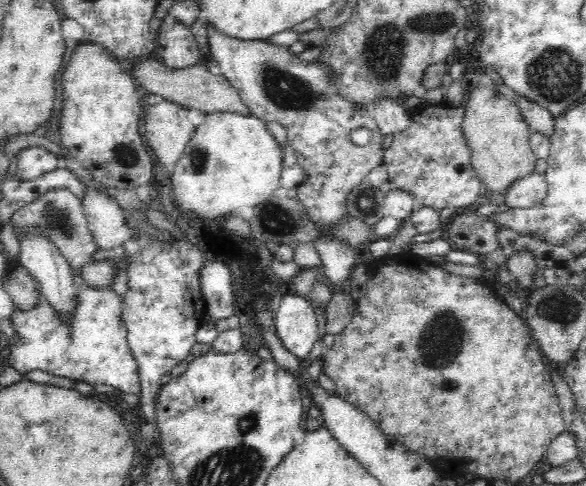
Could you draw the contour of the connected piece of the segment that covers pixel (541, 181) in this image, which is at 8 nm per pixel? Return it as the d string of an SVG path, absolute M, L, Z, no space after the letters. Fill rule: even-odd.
M534 170L532 173L513 181L502 196L502 203L511 209L528 209L544 201L547 193L545 176Z

